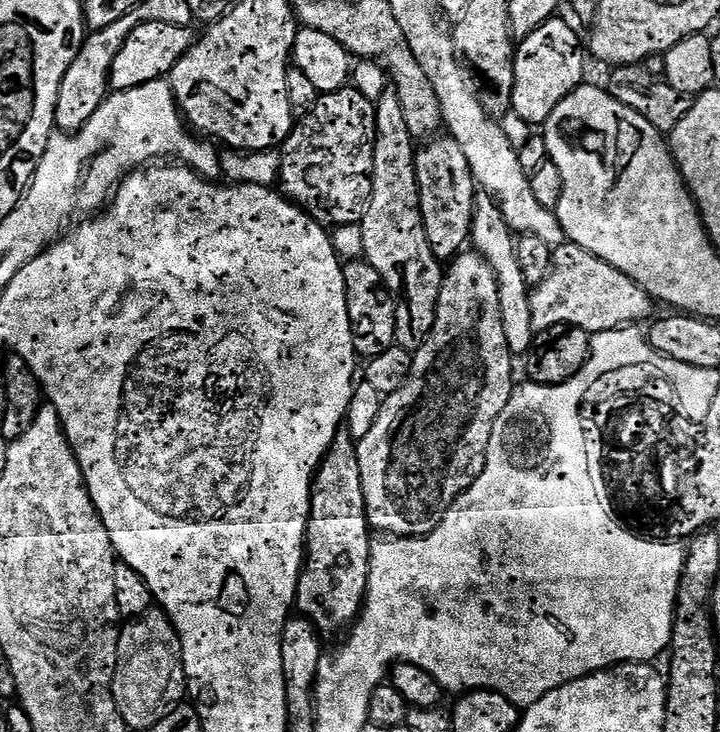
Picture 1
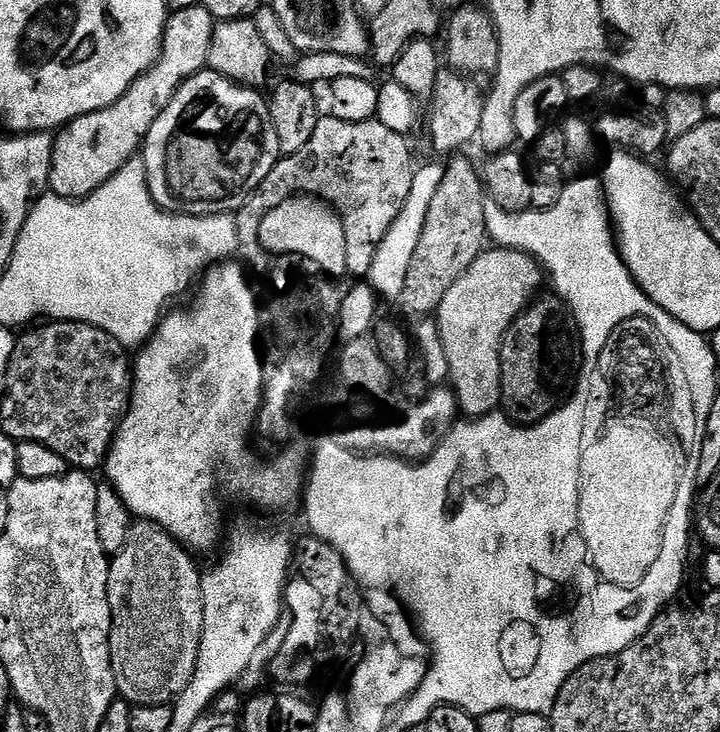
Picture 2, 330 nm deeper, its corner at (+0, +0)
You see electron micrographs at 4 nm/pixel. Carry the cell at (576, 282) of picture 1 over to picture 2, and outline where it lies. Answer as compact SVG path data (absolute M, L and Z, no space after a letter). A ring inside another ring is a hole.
M499 246L489 247L474 263L470 270L450 286L446 298L442 298L442 306L434 313L436 324L442 334L442 346L446 349L448 363L448 380L460 404L461 413L468 418L488 416L501 407L502 394L502 342L510 330L510 326L518 317L524 315L526 309L537 299L540 287L546 284L546 273L539 262L530 254L519 252L513 248Z

